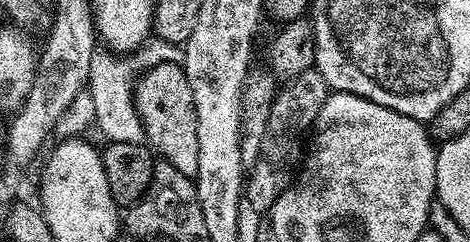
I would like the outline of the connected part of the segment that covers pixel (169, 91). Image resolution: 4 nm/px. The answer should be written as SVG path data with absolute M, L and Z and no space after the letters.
M169 62L160 65L152 64L143 78L134 82L134 101L136 113L144 127L146 144L162 160L168 161L181 175L194 179L197 175L197 111L193 107L193 87L189 87L189 79L185 75L182 64Z

